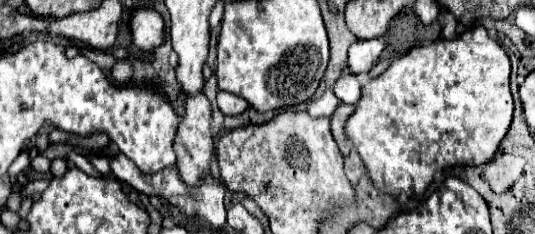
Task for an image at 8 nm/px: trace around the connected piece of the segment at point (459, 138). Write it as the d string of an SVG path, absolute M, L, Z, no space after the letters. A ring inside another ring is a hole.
M482 26L474 28L474 30L468 30L464 34L460 34L458 38L452 38L452 40L436 40L430 42L430 44L424 44L424 46L416 46L412 48L408 54L396 58L390 68L380 74L378 78L370 80L364 88L362 88L362 98L360 102L356 104L356 112L348 118L346 122L346 134L348 138L352 140L354 148L358 150L374 186L380 190L380 192L386 192L386 194L392 194L392 196L398 196L398 194L422 194L426 190L426 186L432 182L436 170L444 168L444 166L458 166L458 164L464 164L464 166L480 166L480 164L486 164L494 158L502 138L508 134L508 128L510 128L510 122L512 122L512 94L510 94L510 58L508 54L500 48L500 44L492 38L488 38L486 30Z

